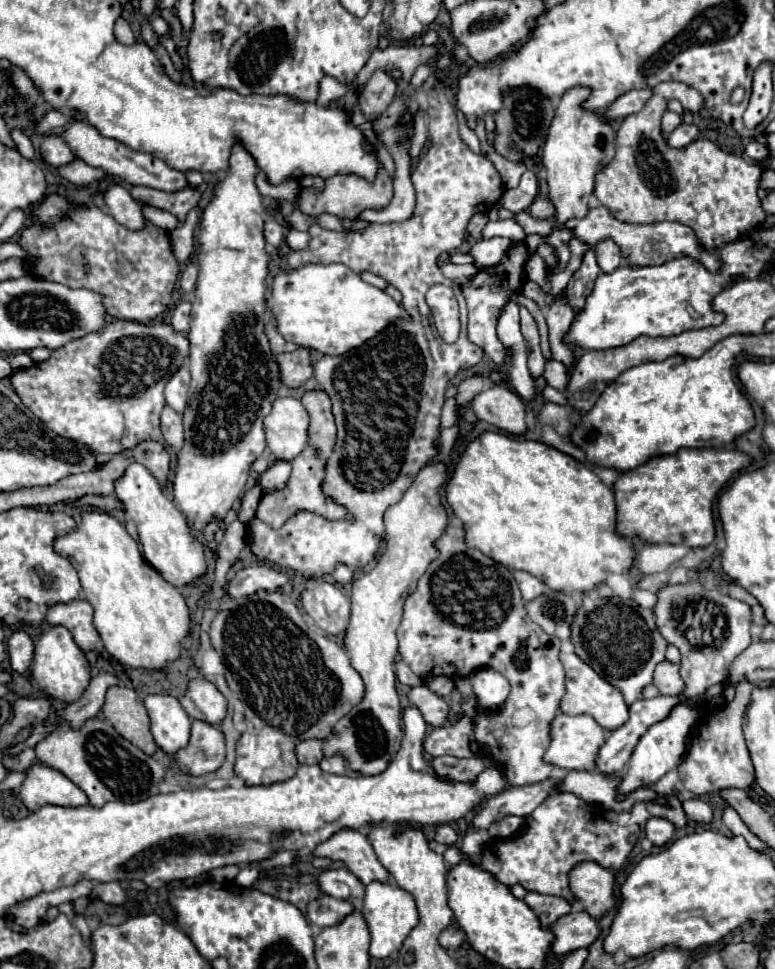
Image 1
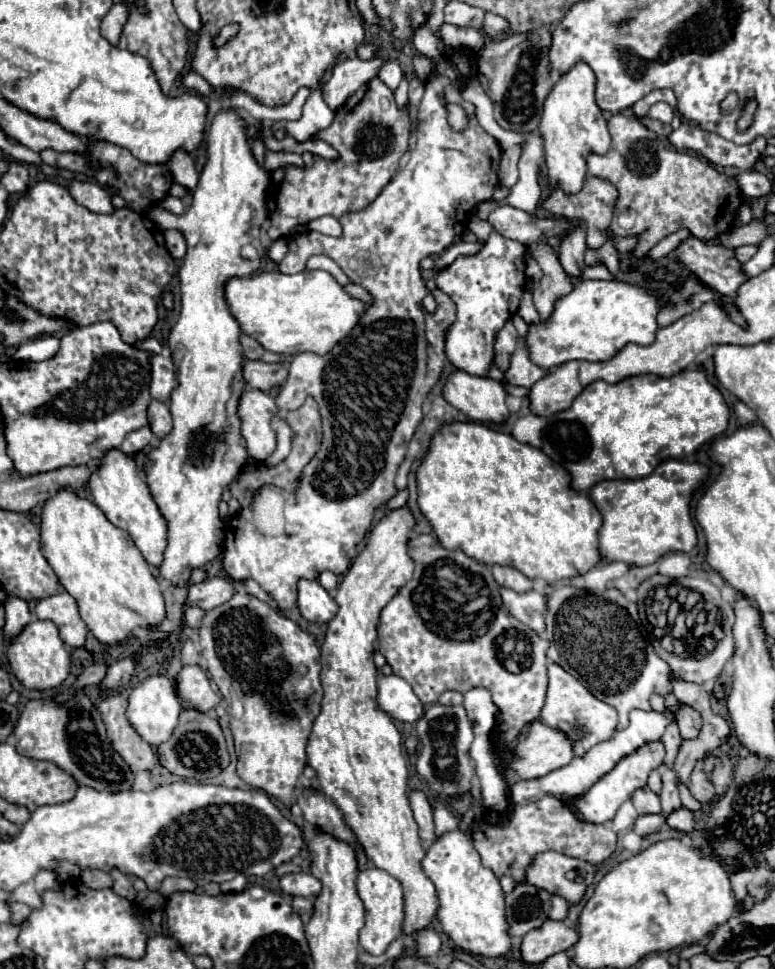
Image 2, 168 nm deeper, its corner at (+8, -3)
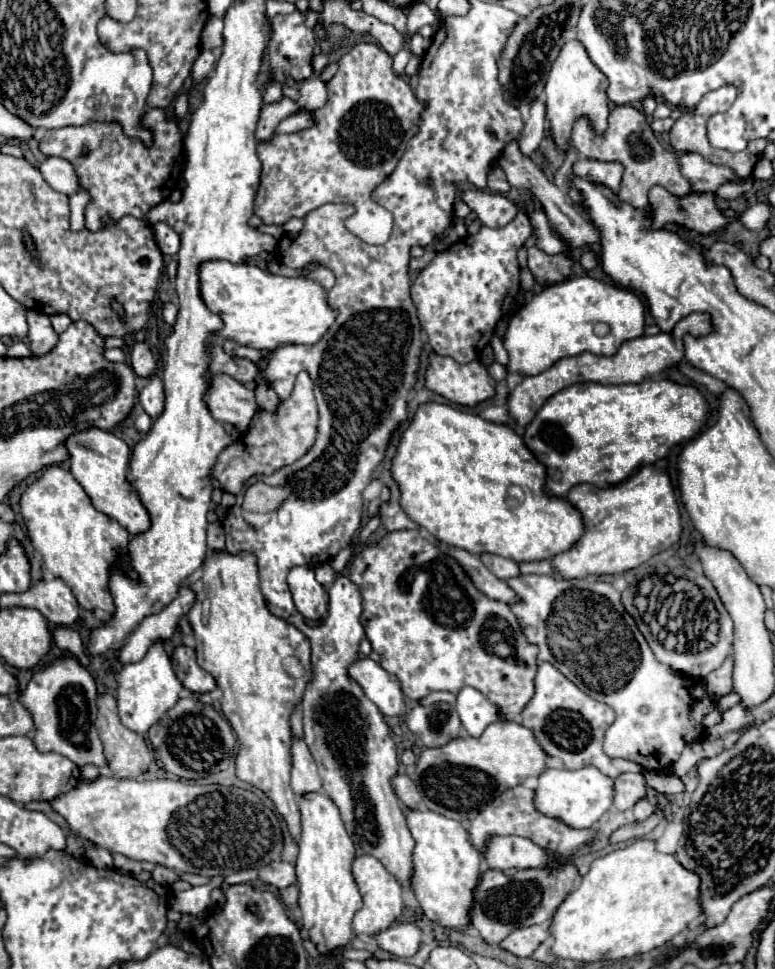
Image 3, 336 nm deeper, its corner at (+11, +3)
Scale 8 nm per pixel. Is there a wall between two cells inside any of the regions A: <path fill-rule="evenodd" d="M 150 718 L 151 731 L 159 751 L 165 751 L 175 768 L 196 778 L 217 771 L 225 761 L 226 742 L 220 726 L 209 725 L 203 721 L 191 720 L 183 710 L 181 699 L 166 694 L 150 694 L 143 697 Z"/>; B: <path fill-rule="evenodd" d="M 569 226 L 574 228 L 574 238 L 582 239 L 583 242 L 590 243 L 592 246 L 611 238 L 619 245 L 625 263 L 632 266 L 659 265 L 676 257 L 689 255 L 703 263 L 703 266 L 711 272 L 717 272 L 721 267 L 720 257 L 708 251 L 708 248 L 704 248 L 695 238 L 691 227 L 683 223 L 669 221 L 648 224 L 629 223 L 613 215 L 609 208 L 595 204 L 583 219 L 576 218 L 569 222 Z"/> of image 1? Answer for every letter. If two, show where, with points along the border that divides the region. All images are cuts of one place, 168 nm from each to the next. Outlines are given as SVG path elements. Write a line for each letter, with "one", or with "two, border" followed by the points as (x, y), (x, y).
A: two, border (192, 720), (188, 742), (171, 757)
B: one

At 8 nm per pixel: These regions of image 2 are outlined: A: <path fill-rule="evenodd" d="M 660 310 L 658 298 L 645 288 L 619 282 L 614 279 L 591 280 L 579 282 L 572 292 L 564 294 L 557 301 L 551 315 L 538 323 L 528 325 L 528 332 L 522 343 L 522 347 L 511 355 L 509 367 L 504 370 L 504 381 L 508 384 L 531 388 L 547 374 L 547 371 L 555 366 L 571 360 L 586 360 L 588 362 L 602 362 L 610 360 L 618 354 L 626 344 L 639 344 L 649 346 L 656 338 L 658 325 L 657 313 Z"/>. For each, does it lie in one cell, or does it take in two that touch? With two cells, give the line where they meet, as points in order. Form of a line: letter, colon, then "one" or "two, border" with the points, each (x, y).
A: two, border (522, 347), (526, 350), (527, 356), (546, 371)

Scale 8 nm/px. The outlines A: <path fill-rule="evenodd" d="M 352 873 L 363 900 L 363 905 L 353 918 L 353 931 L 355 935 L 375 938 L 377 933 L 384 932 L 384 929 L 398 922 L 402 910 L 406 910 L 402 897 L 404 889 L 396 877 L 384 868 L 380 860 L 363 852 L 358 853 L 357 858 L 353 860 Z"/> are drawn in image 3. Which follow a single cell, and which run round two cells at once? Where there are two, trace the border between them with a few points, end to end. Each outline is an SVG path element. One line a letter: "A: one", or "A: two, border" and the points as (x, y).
A: one

